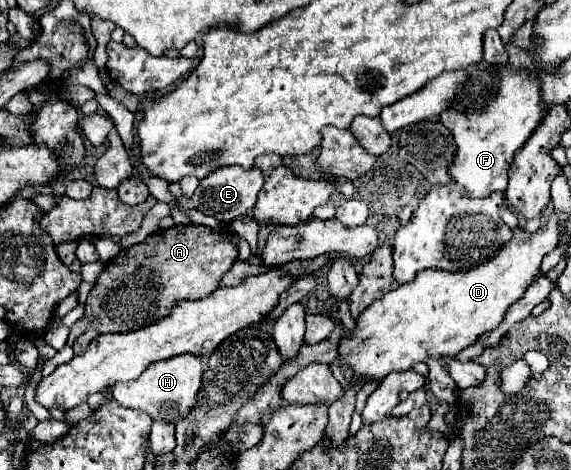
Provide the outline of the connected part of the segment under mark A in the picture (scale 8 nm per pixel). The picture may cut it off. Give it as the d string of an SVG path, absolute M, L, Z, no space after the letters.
M187 224L187 226L173 226L167 230L163 230L163 228L157 230L155 234L147 236L145 242L139 242L131 248L121 250L113 260L109 260L105 264L101 276L97 278L93 290L89 292L85 316L71 326L69 342L73 342L77 338L75 336L77 330L79 330L79 334L93 330L93 328L101 334L131 332L131 330L139 330L143 326L159 322L161 318L171 314L171 306L175 306L175 302L199 300L199 298L205 298L207 294L213 294L215 288L221 286L223 274L233 266L237 256L239 256L237 244L233 240L229 240L229 236L221 228Z

